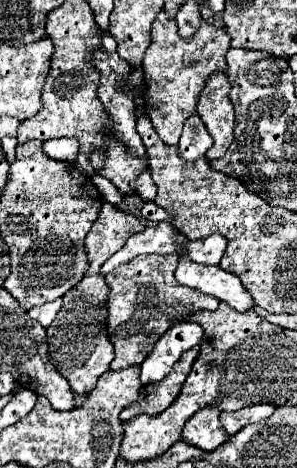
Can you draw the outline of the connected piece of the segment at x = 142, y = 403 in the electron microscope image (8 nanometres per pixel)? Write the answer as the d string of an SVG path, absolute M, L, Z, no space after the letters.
M194 347L194 349L186 351L162 381L152 383L152 385L144 385L142 391L138 393L138 399L122 409L120 419L130 421L130 419L134 419L142 413L158 415L166 407L170 407L172 401L178 397L178 393L180 393L180 389L182 389L188 373L190 373L192 363L196 361L198 353L200 353L200 347Z

